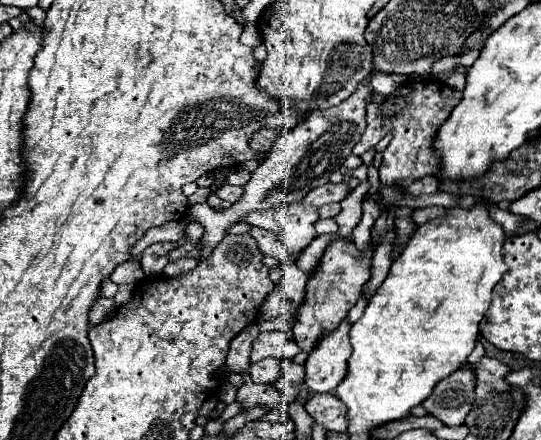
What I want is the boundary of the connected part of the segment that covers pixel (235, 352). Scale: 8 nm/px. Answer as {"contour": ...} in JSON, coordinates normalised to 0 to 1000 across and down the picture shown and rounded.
{"contour":[[[514,720],[506,730],[481,730],[462,736],[444,761],[436,761],[425,780],[425,798],[421,798],[421,811],[418,811],[418,834],[429,843],[429,848],[447,848],[447,843],[458,843],[462,834],[462,805],[466,795],[466,770],[471,770],[481,757],[490,752],[503,752],[503,748],[540,748],[543,739],[543,725],[529,725],[529,720]]]}

